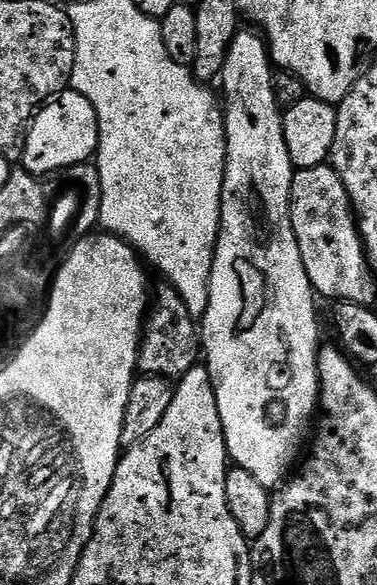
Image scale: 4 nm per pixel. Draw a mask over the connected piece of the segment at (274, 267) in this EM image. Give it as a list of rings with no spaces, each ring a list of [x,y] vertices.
[[[240,30],[236,32],[233,42],[227,51],[225,66],[221,73],[223,80],[223,96],[221,92],[221,107],[223,109],[223,128],[227,131],[227,161],[223,171],[223,189],[221,190],[221,222],[219,223],[219,241],[215,247],[215,261],[211,271],[209,286],[209,306],[201,321],[201,356],[213,382],[213,390],[217,394],[217,410],[221,414],[223,437],[227,443],[227,455],[233,461],[234,467],[249,470],[261,486],[275,490],[288,479],[295,455],[303,444],[303,435],[307,427],[312,427],[313,417],[317,412],[319,400],[319,316],[315,313],[317,293],[311,287],[309,274],[305,274],[305,262],[301,262],[301,250],[297,250],[297,238],[291,225],[291,187],[297,171],[289,158],[289,148],[285,146],[283,130],[283,112],[277,98],[273,94],[273,65],[271,54],[267,51],[266,39],[258,31]]]

